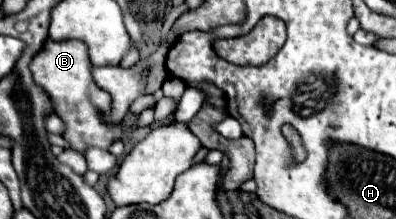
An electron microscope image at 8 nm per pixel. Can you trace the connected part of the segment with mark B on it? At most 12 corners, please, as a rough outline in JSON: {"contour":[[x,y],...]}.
{"contour":[[51,41],[31,73],[65,121],[71,149],[107,149],[111,97],[83,41]]}

